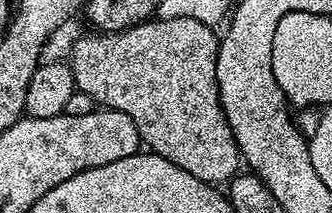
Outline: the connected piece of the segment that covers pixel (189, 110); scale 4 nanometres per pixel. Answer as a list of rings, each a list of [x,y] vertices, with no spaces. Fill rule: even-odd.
[[[164,18],[151,19],[149,21],[141,21],[139,25],[133,25],[130,29],[125,29],[119,33],[104,33],[98,31],[90,31],[87,37],[82,37],[74,45],[74,50],[70,53],[68,64],[72,75],[74,76],[74,84],[76,89],[88,95],[99,106],[115,109],[124,115],[128,115],[128,119],[132,119],[132,123],[136,123],[138,128],[138,140],[149,152],[160,155],[164,159],[168,159],[168,163],[176,163],[176,167],[180,167],[184,171],[188,171],[188,175],[196,175],[196,179],[208,182],[213,185],[221,185],[229,182],[241,168],[241,154],[238,151],[238,144],[232,135],[232,127],[228,127],[228,119],[222,110],[220,103],[220,91],[218,90],[218,80],[216,79],[216,59],[218,58],[219,34],[209,25],[197,22],[196,19],[188,18]]]

